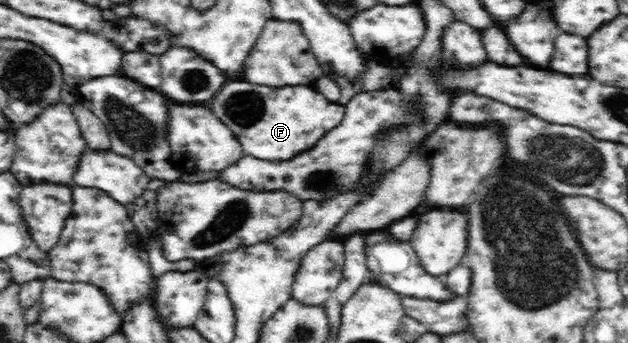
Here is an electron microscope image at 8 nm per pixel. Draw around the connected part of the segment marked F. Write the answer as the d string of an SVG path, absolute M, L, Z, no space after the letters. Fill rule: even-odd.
M231 81L215 95L215 99L211 101L211 111L236 135L247 155L253 155L257 159L287 161L311 149L317 143L317 139L325 135L325 131L337 127L344 118L345 106L330 102L312 85L261 87L247 81Z

